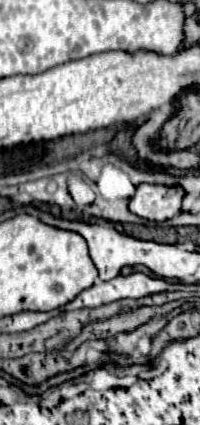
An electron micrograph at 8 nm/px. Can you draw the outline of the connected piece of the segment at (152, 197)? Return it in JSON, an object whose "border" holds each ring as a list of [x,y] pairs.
{"border":[[[138,185],[132,195],[128,209],[130,213],[146,221],[166,221],[180,211],[180,201],[184,193],[178,187],[160,187],[160,185]]]}

